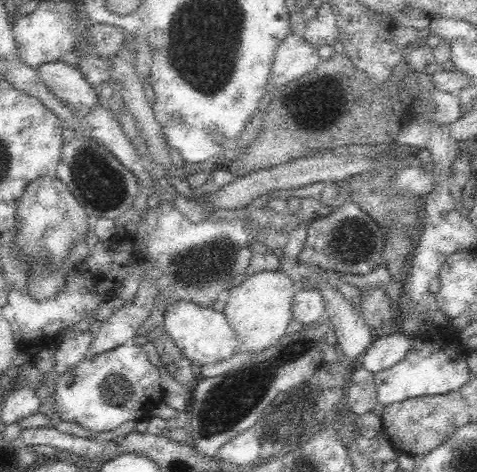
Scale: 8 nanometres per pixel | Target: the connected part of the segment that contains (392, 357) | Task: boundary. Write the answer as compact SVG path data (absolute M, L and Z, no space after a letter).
M404 332L377 338L364 351L358 365L372 374L390 368L404 358L410 348L411 340L412 336Z

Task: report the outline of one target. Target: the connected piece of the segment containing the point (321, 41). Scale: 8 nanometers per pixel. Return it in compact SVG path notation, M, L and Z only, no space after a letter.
M322 3L317 8L317 14L314 18L305 24L303 36L308 42L313 44L314 48L329 44L330 46L337 45L337 18L333 13L330 3Z

